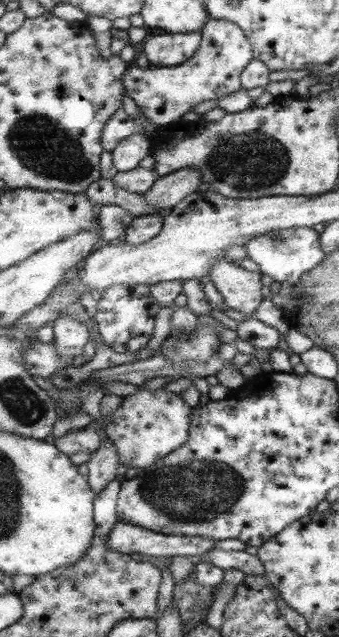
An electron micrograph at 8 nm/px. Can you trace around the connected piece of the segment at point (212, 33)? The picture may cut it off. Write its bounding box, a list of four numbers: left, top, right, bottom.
[124,19,256,127]

